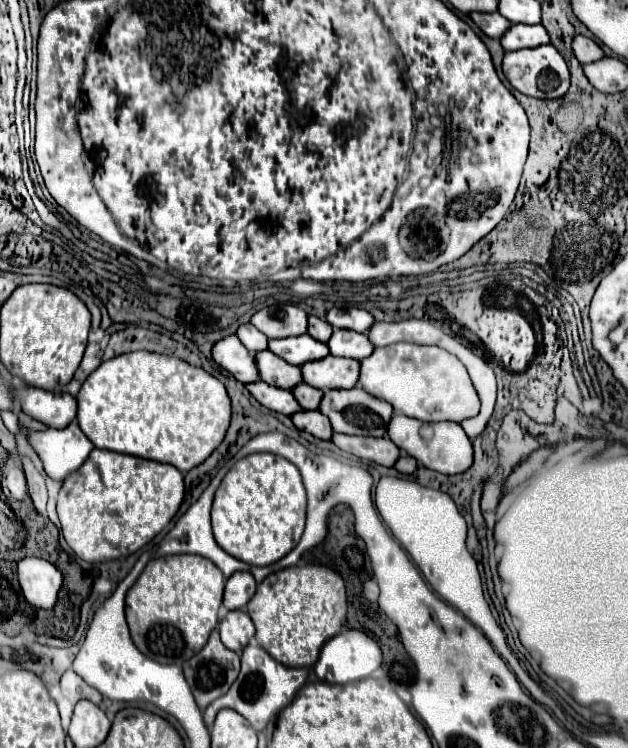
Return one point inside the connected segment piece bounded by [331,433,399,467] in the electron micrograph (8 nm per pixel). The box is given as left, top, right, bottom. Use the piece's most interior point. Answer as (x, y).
(383, 451)

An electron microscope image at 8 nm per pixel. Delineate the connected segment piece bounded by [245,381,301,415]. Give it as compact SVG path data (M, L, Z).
M257 381L257 383L249 383L245 385L247 391L267 409L283 413L283 415L291 415L295 411L299 411L299 403L295 401L295 397L291 395L291 391L285 389L277 389L273 385L267 385L265 381Z

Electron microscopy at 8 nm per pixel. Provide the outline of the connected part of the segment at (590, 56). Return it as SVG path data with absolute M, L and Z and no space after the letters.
M575 35L571 47L573 47L573 55L577 57L579 63L591 63L591 61L597 61L603 57L603 51L599 49L599 45L593 39L583 37L583 35Z

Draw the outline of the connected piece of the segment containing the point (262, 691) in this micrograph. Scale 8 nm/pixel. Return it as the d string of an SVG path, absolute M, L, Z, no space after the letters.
M251 641L245 649L243 649L243 655L241 655L241 671L239 671L239 677L237 681L231 685L231 689L215 699L205 711L203 711L203 719L205 719L205 725L211 729L213 727L213 721L215 721L215 715L219 709L233 709L237 713L241 713L251 725L255 731L261 731L267 727L267 723L285 707L291 703L291 699L295 697L295 693L303 687L307 679L307 669L295 669L295 667L285 667L281 663L277 663L275 659L271 659L271 655L259 647L255 641Z

